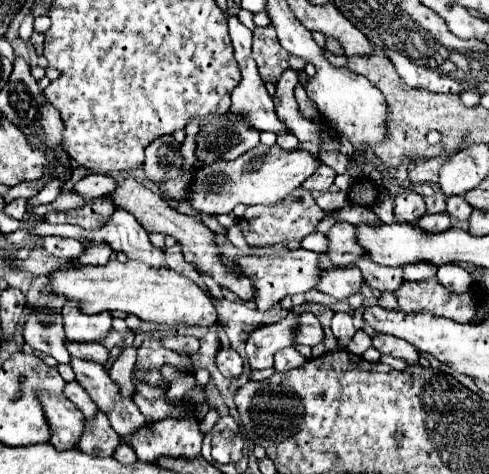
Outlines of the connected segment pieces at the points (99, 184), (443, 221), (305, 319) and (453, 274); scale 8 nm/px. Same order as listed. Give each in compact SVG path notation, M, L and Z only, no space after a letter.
M88 174L74 184L72 192L82 198L98 198L98 196L110 194L110 190L114 190L114 184L116 184L116 180L112 180L104 174Z
M424 214L418 224L426 232L444 232L450 228L450 216L448 214Z
M300 314L296 332L294 332L294 344L306 344L306 346L316 346L324 340L322 326L314 314Z
M456 264L440 266L438 268L438 280L442 280L442 284L452 292L464 292L468 286L472 286L470 274Z

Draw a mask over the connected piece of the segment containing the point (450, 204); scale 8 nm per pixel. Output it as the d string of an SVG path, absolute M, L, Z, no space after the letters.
M448 196L446 198L446 212L456 220L468 220L472 214L472 206L464 200L464 196Z

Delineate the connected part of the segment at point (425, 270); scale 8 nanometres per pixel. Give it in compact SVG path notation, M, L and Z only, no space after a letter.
M420 262L420 264L404 266L404 280L424 280L434 274L436 274L436 266L432 266L432 264Z

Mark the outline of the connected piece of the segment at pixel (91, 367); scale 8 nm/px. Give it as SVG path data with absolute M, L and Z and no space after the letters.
M72 358L70 366L74 370L76 382L88 392L96 406L108 414L112 428L120 436L128 436L146 424L146 418L140 414L134 400L122 398L118 394L118 386L110 380L102 364Z

